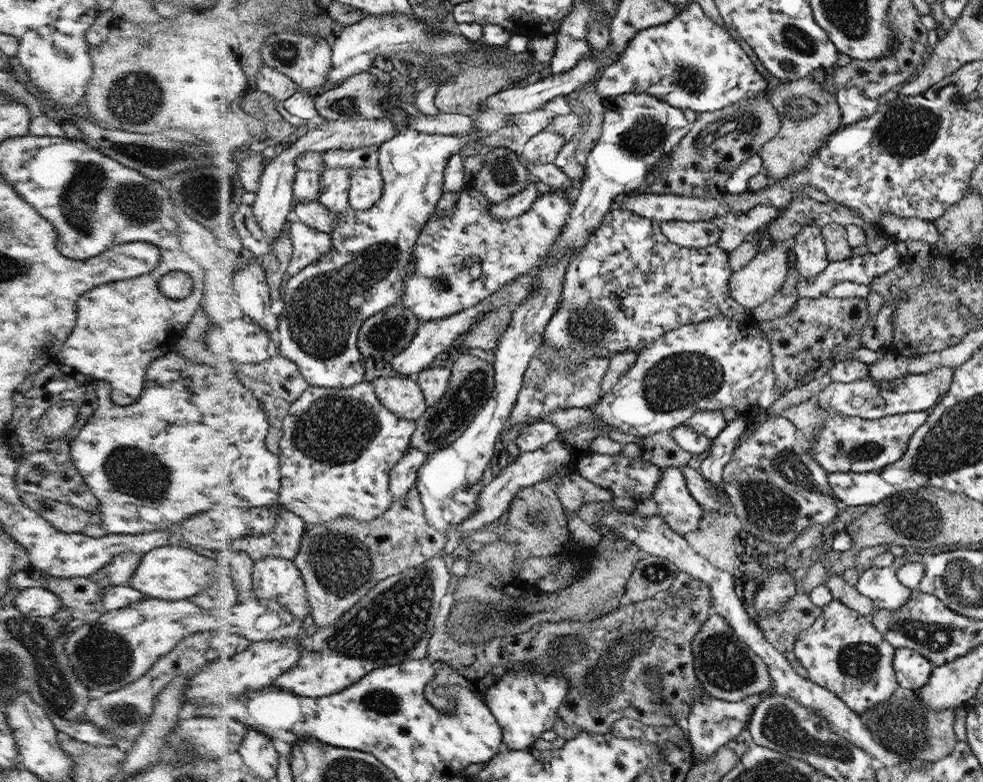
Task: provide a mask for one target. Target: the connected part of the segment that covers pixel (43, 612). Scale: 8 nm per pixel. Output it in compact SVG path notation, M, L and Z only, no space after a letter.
M30 588L18 592L15 605L21 613L32 617L52 617L61 610L61 597L44 588Z

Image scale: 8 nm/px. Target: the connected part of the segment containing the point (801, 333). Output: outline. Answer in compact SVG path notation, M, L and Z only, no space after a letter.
M800 297L792 312L782 318L759 321L760 332L771 341L777 390L792 390L828 375L836 363L861 347L862 331L869 320L867 302L860 298Z

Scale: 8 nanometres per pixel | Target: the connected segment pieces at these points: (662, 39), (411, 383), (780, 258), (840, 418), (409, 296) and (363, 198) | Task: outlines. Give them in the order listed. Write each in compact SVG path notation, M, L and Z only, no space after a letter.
M690 2L688 6L680 11L680 14L675 16L670 22L645 28L643 31L638 31L637 33L635 38L631 40L631 43L623 50L623 54L619 56L619 59L616 60L615 63L604 68L604 72L602 72L602 75L598 79L598 83L595 84L595 91L601 97L606 98L630 93L646 93L658 97L660 100L666 101L676 108L690 109L694 112L701 113L723 109L730 105L738 105L739 102L753 99L760 93L766 91L768 86L767 80L764 80L764 77L756 70L756 67L752 64L751 58L740 48L740 45L734 41L734 37L730 36L729 32L726 32L725 28L718 26L709 16L705 15L697 2Z
M405 376L378 377L374 381L380 400L398 416L417 421L429 409L420 382Z
M779 242L760 251L730 279L731 297L744 308L753 310L767 303L788 278L788 245Z
M827 409L825 421L817 432L817 442L805 442L804 447L828 473L876 472L902 458L910 446L911 436L927 422L928 415L928 411L905 412L866 420L864 417L843 415L834 409Z
M467 187L456 207L447 211L448 217L442 219L435 213L424 227L414 253L416 271L408 279L403 305L423 321L448 319L476 307L500 287L543 265L543 257L571 218L574 193L543 193L524 214L498 220L489 213L491 204L481 192Z
M355 167L351 204L353 210L371 210L384 196L386 180L381 168Z

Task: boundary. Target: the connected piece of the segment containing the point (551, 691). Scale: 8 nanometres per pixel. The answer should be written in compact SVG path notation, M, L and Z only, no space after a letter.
M530 662L509 667L502 679L488 687L482 696L503 728L504 744L510 751L530 748L542 733L551 730L559 707L571 692L571 682L566 675L545 675L540 671Z

